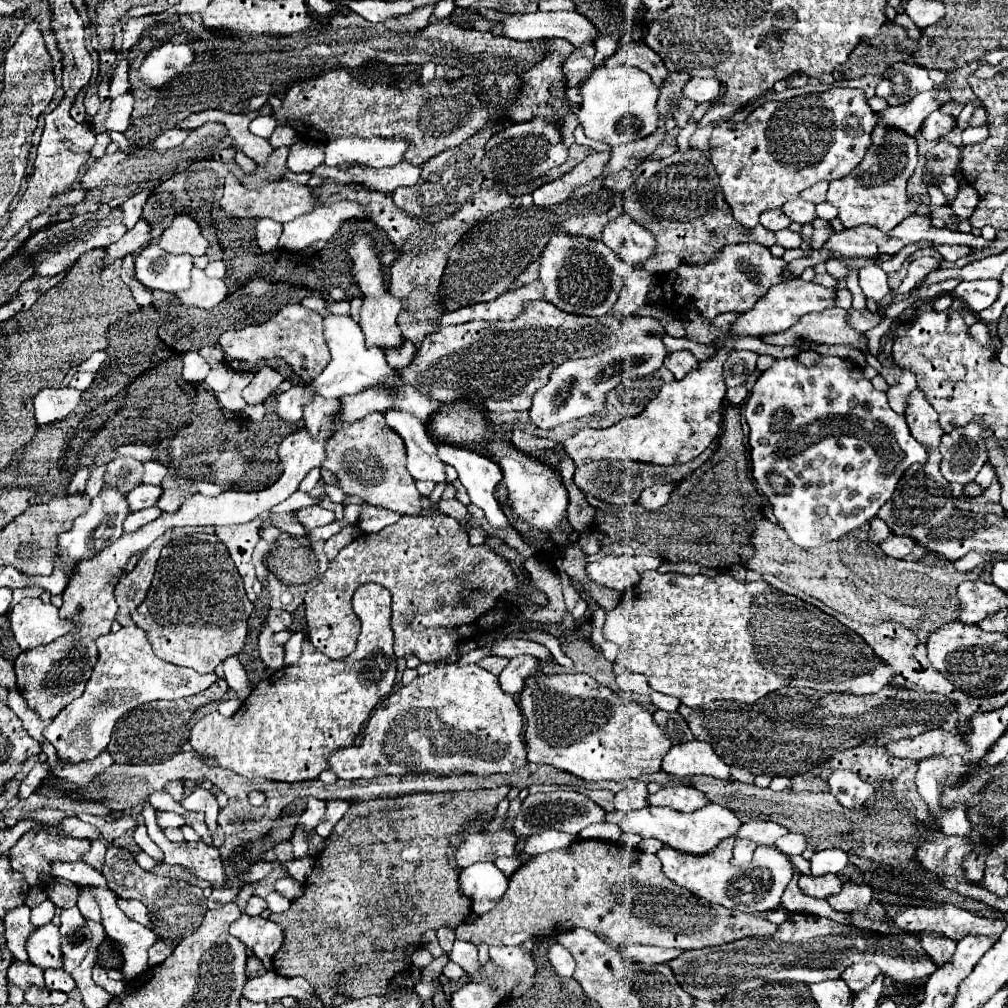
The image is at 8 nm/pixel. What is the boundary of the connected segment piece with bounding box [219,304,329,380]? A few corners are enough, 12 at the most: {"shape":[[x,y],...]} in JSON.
{"shape":[[299,304],[225,332],[231,360],[283,358],[301,380],[329,364],[323,318]]}

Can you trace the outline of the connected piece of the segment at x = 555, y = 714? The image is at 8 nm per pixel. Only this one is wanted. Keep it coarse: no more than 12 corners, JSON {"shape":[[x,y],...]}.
{"shape":[[531,674],[529,762],[583,780],[661,770],[653,714],[587,674]]}

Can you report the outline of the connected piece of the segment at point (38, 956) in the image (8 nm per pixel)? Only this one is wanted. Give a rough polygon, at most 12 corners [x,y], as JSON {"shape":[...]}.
{"shape":[[55,924],[39,926],[27,942],[29,962],[63,968]]}

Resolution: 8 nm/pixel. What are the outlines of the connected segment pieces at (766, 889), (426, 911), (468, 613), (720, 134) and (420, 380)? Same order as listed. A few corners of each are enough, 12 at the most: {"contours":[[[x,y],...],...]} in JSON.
{"contours":[[[733,838],[709,854],[663,846],[663,872],[711,904],[765,912],[781,904],[793,866],[759,846],[731,864]],[[509,788],[349,806],[269,918],[281,976],[381,996],[471,912],[451,836]],[[449,516],[361,534],[305,594],[309,640],[355,650],[351,598],[391,590],[393,650],[445,660],[531,618],[511,564]],[[831,88],[717,122],[713,160],[733,218],[845,178],[877,118]],[[527,302],[445,326],[397,370],[439,402],[529,410],[551,370],[593,356],[611,316]]]}

